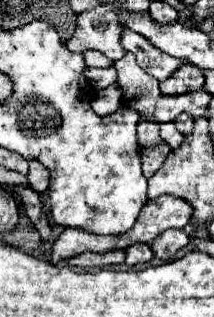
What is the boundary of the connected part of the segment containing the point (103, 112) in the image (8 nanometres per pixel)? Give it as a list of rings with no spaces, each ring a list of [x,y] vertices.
[[[111,84],[105,90],[98,90],[95,100],[91,102],[91,108],[99,114],[99,116],[107,116],[111,112],[115,112],[121,105],[124,98],[124,91],[121,90],[119,84]]]

